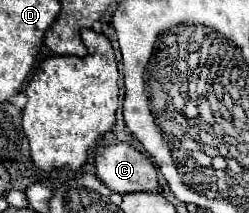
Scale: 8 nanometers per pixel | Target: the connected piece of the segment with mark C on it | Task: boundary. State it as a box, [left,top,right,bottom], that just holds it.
[97,143,157,193]

